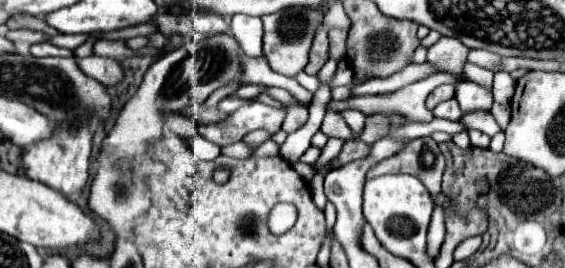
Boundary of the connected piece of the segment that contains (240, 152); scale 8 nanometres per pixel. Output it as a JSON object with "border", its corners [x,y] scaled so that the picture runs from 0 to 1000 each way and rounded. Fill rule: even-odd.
{"border":[[[425,526],[425,534],[414,534],[414,541],[393,549],[393,578],[418,586],[418,593],[435,593],[435,586],[442,586],[442,578],[446,578],[446,556]]]}

